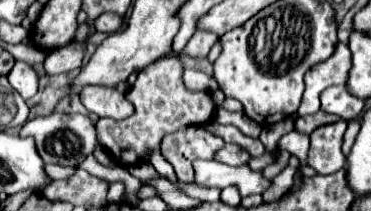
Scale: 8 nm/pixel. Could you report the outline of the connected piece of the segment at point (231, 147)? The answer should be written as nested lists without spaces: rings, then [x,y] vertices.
[[[226,143],[221,148],[221,152],[217,152],[215,160],[221,160],[223,164],[229,164],[229,166],[245,166],[249,162],[249,152],[241,150],[241,147],[236,144]]]

